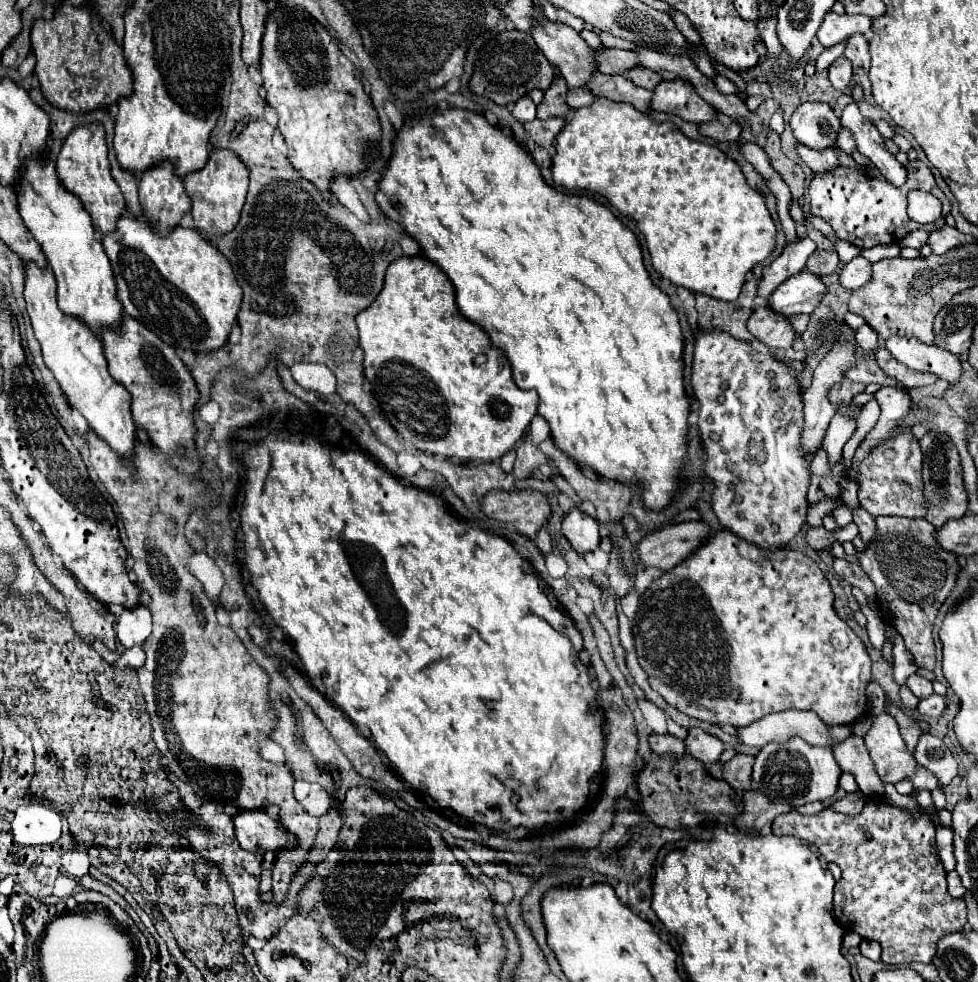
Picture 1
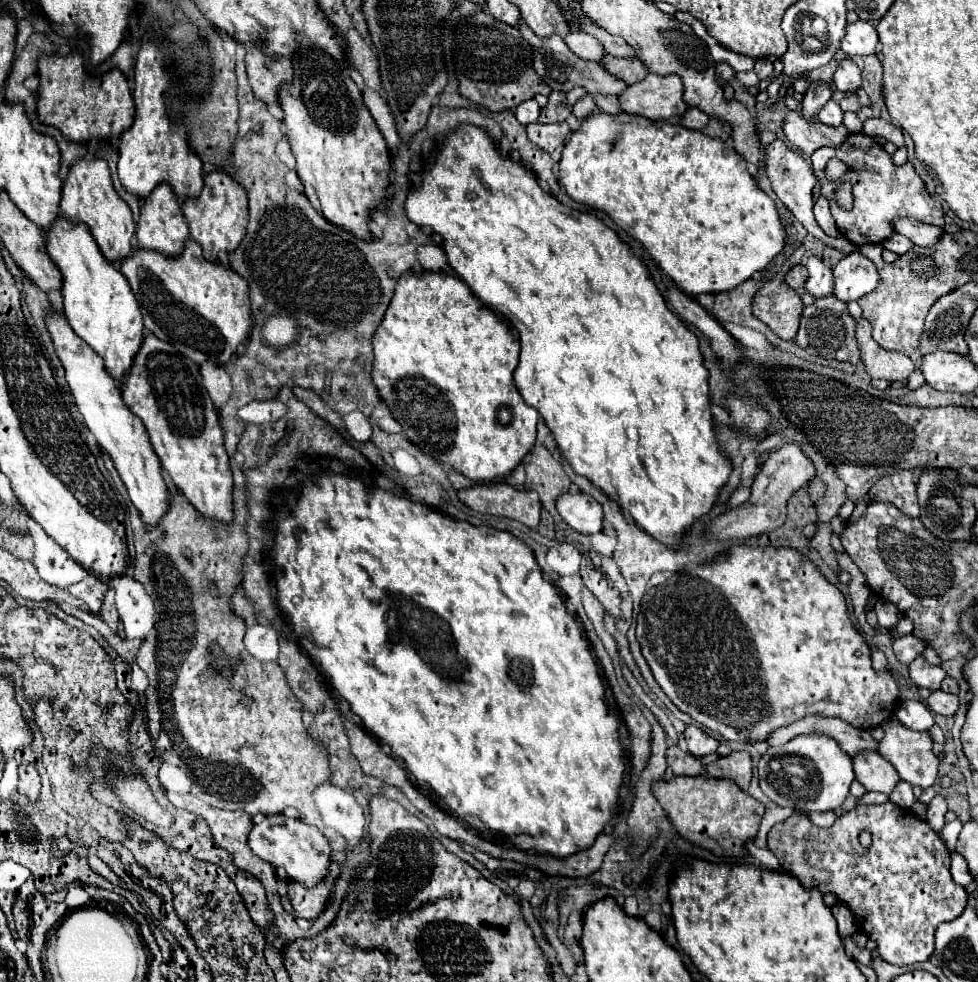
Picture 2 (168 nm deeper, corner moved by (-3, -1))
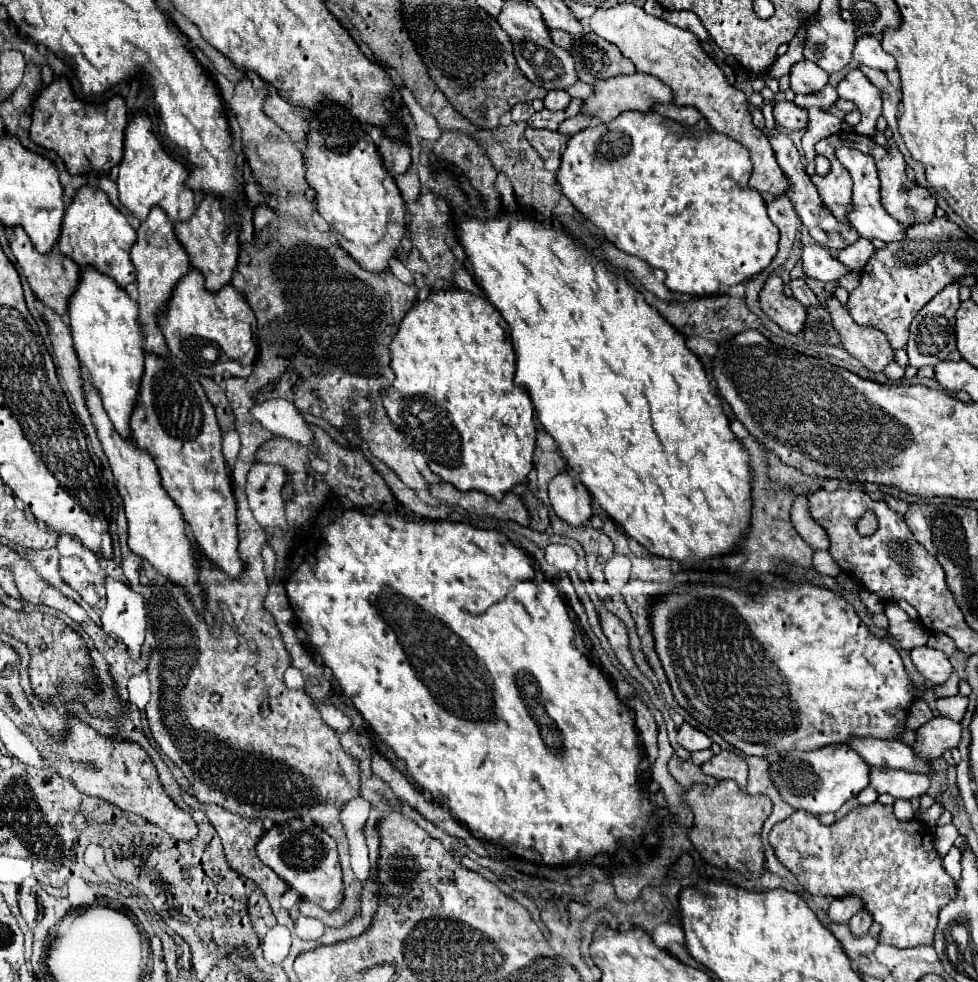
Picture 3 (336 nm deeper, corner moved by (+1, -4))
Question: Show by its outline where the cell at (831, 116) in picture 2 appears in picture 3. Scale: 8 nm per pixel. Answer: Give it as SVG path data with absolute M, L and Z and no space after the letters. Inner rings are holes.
M827 85L827 87L823 87L823 91L819 91L819 95L807 95L807 97L805 95L795 95L793 103L799 105L799 107L803 107L803 109L817 107L817 109L829 111L835 105L837 99L839 99L837 91L831 85Z

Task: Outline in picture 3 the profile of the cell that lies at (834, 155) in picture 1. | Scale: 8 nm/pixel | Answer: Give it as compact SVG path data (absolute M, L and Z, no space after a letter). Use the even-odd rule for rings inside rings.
M789 101L775 103L773 115L775 115L777 125L787 127L789 131L803 131L809 125L809 113L801 107L797 107L795 103L789 103Z

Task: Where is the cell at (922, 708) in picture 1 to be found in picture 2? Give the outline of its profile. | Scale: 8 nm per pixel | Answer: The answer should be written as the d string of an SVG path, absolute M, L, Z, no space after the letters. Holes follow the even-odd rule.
M943 690L933 692L927 698L927 706L935 712L935 714L943 714L943 716L953 716L959 708L959 698L957 694L947 694Z

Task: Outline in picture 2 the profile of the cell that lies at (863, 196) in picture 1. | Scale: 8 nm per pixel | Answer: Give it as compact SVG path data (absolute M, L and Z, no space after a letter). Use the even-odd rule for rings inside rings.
M859 132L859 134L849 134L845 144L839 148L819 148L811 154L813 160L813 170L815 176L821 182L821 194L825 198L829 198L831 204L831 216L837 222L839 232L851 240L857 246L863 244L879 244L885 238L891 236L893 228L891 228L891 220L897 216L913 216L925 224L933 224L943 228L945 220L943 220L943 212L935 208L933 198L925 192L925 184L923 180L917 176L915 168L907 162L903 166L893 166L889 154L885 152L885 148L881 144L877 144L875 138ZM837 156L841 162L845 162L849 166L849 172L841 178L841 180L849 180L853 184L853 198L855 204L851 210L843 210L841 206L837 206L837 202L833 202L833 190L839 186L841 180L829 182L825 178L825 168L827 162Z

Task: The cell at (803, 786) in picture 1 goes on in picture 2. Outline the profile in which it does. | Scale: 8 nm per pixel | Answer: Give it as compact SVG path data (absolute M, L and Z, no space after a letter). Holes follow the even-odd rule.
M819 734L797 736L779 748L771 746L759 760L757 768L763 794L779 806L789 806L797 812L827 812L839 808L849 794L851 782L855 780L853 758L847 756L835 740Z

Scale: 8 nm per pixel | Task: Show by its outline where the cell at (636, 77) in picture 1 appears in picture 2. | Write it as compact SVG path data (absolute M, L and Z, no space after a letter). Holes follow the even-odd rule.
M605 54L601 60L601 66L607 68L607 72L611 72L615 78L623 80L625 84L641 82L649 74L649 70L637 58L619 58L619 56Z

